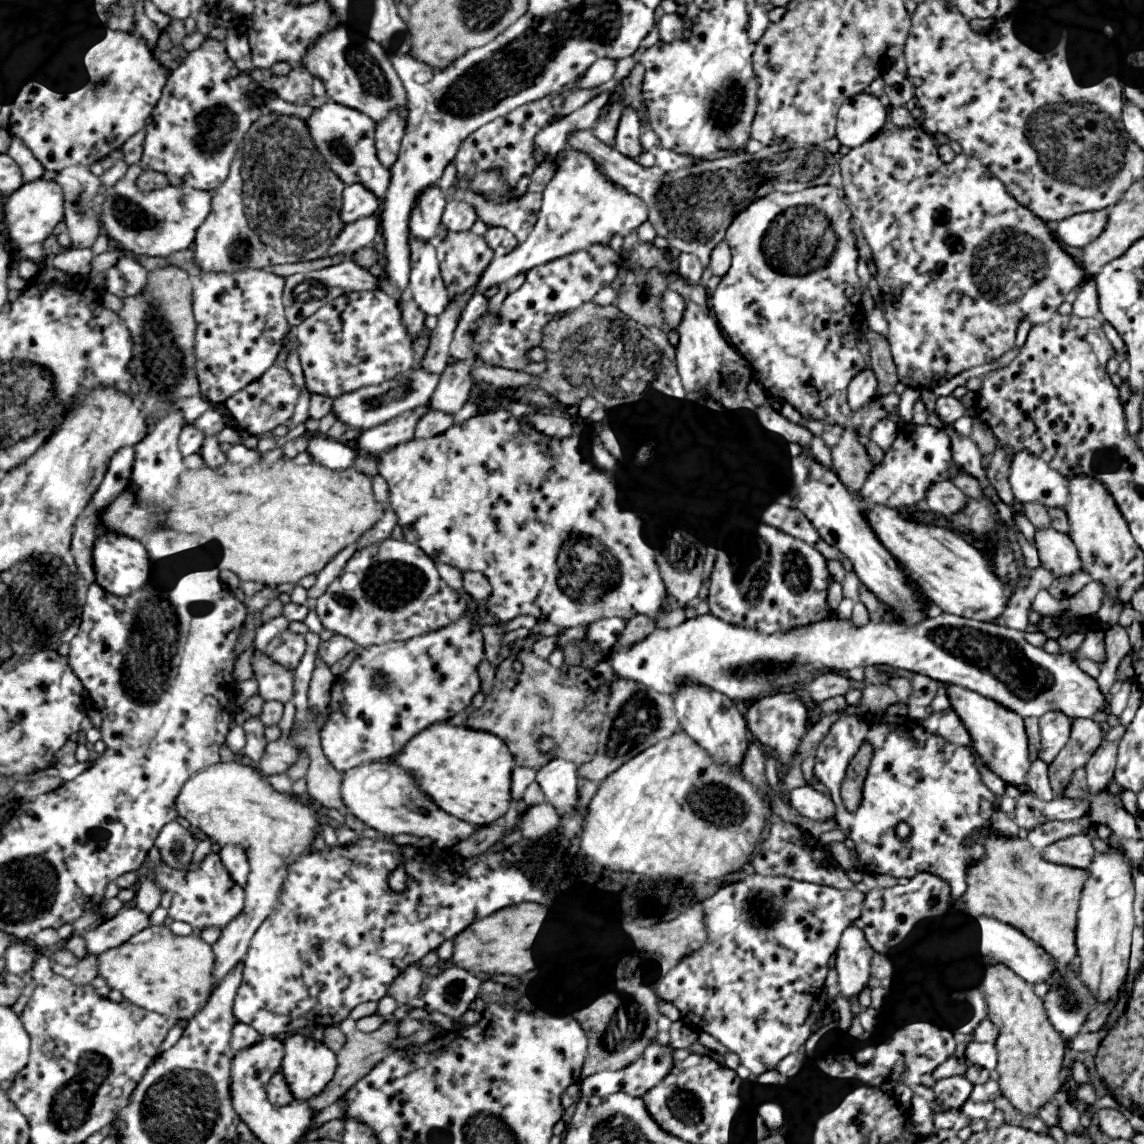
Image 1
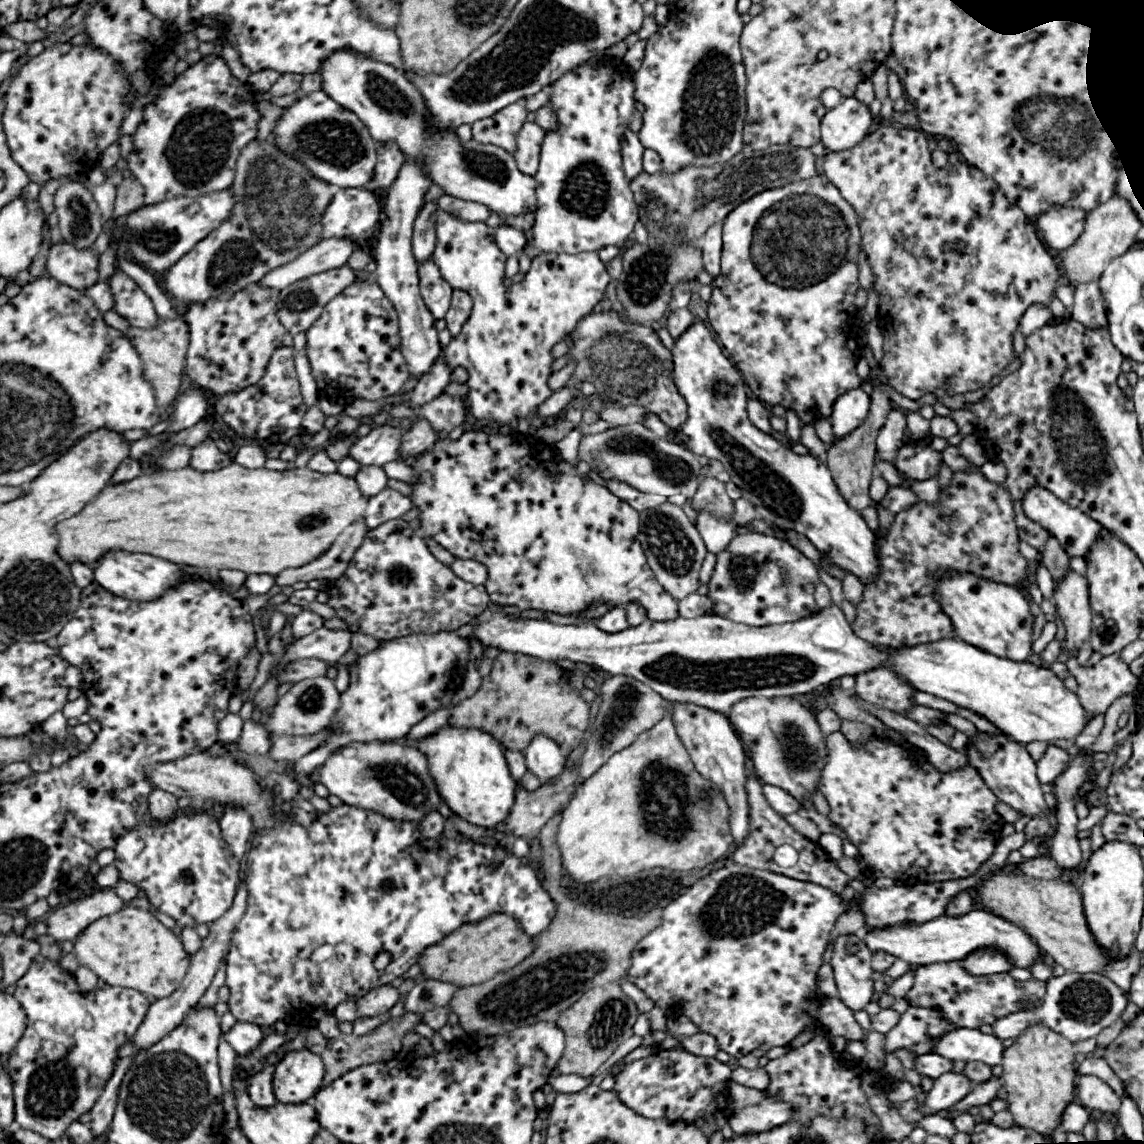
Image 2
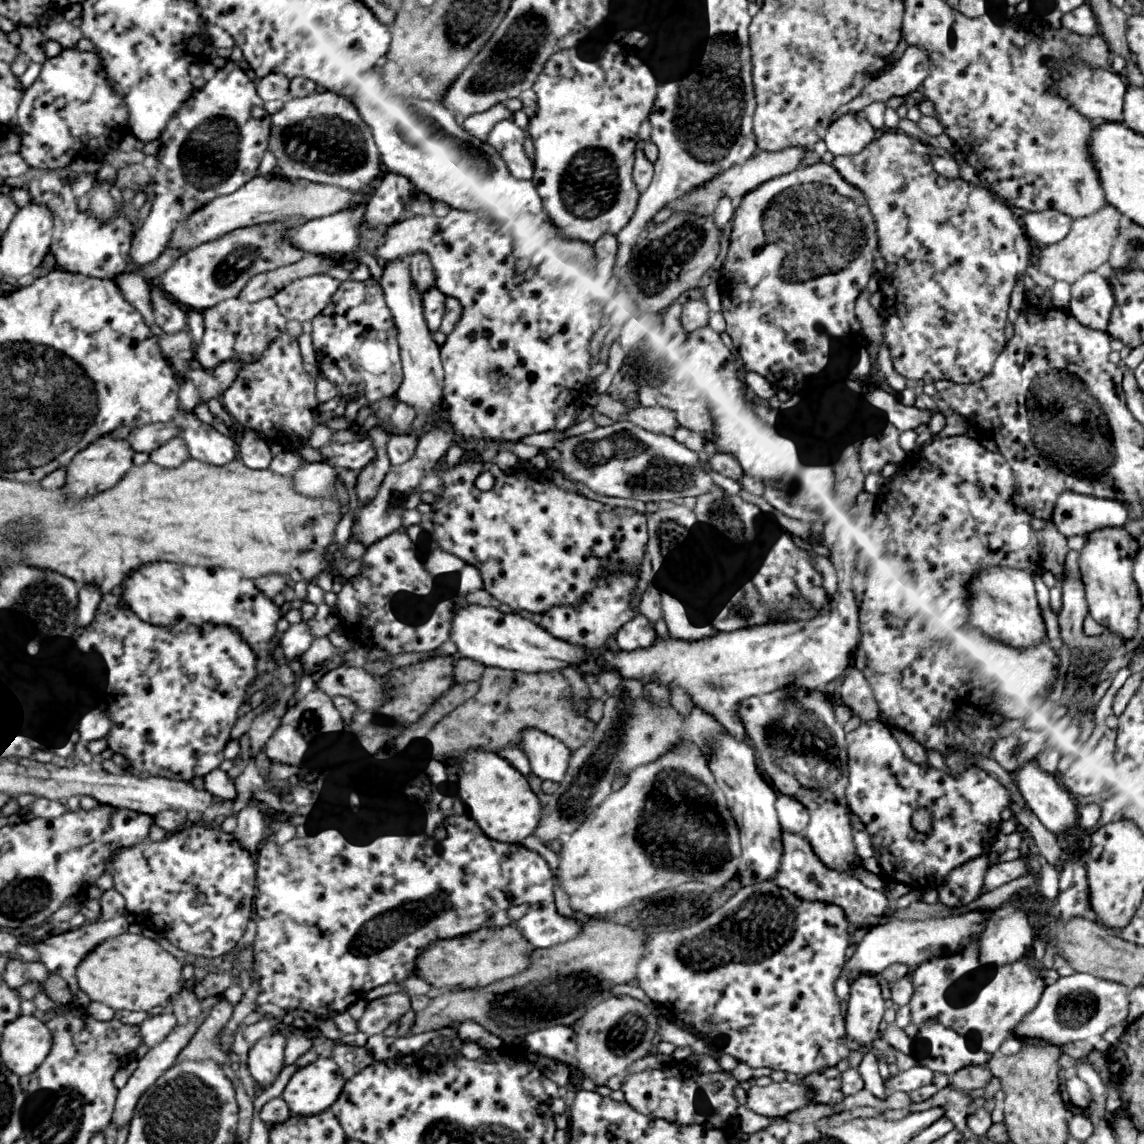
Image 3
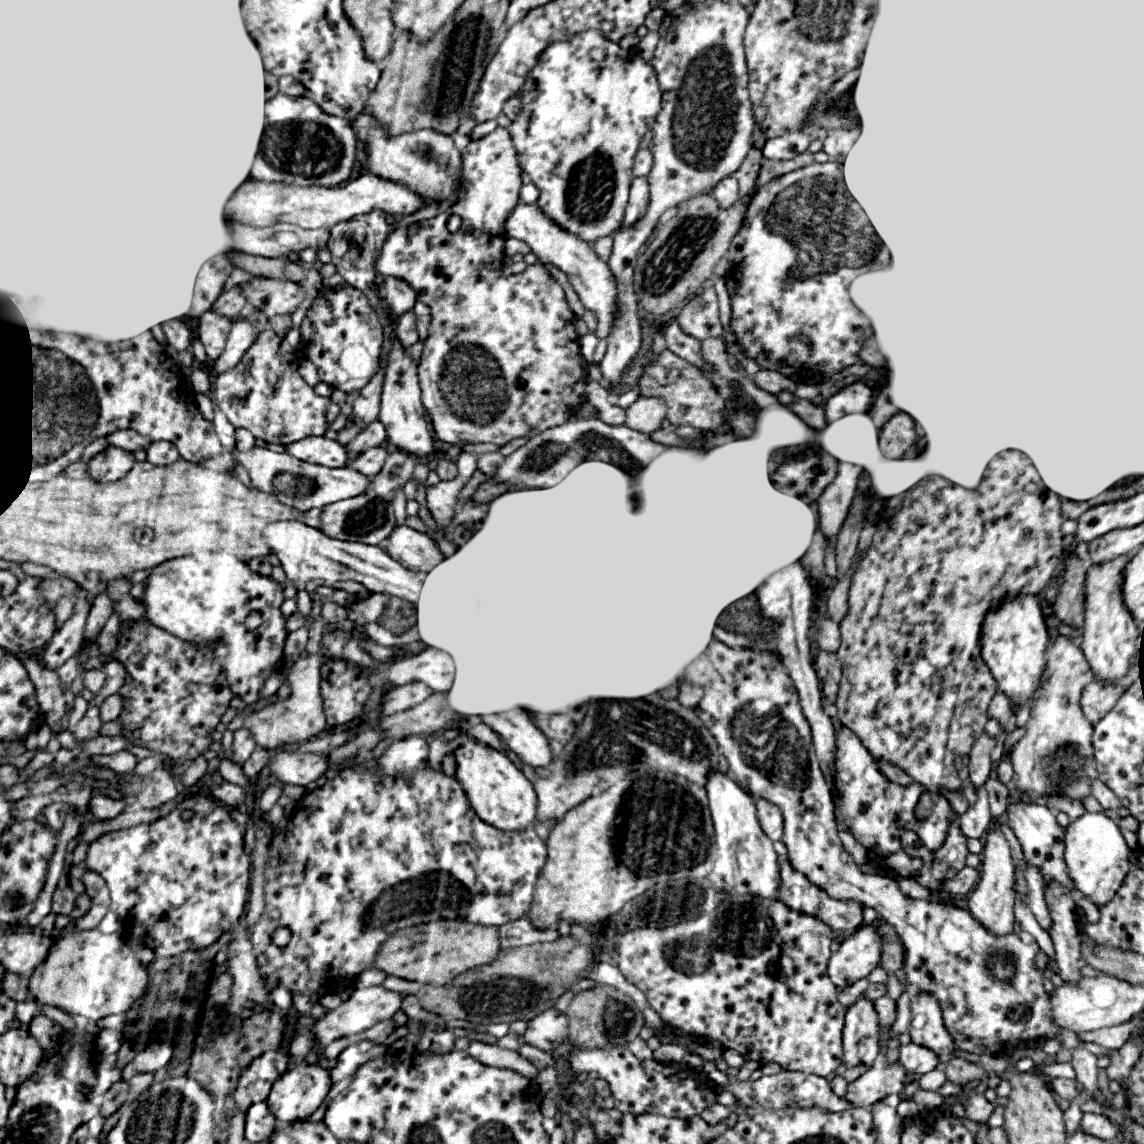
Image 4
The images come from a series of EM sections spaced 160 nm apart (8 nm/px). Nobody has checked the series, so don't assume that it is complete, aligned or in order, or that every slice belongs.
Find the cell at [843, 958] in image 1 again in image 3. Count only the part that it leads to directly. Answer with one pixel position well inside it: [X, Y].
[864, 1006]

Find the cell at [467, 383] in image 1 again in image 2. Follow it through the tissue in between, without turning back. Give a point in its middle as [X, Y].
[444, 413]

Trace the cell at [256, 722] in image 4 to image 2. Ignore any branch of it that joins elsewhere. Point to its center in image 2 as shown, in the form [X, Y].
[310, 707]

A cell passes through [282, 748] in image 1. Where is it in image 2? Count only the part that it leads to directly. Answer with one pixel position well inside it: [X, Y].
[285, 748]

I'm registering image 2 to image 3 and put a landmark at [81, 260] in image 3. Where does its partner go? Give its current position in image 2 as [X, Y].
[67, 272]

